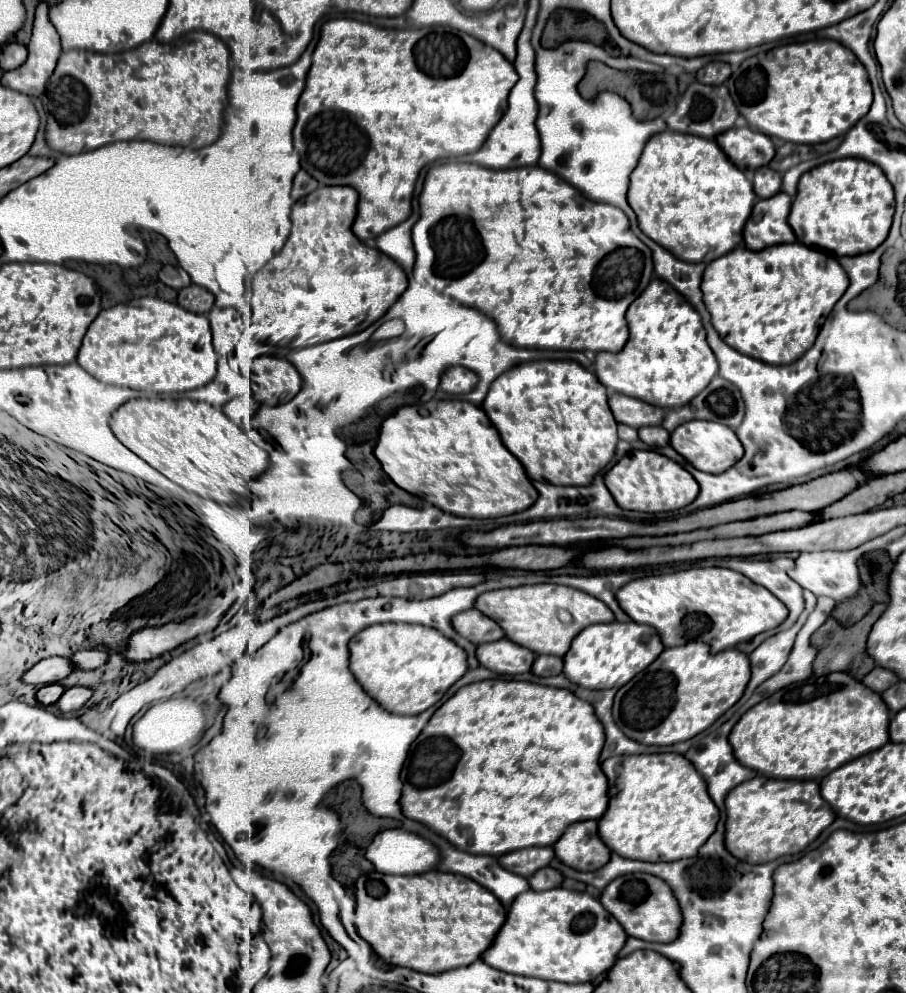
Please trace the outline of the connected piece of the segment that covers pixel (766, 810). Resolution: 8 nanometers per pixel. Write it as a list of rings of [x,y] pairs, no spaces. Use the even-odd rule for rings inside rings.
[[[757,775],[737,785],[725,799],[725,805],[725,845],[729,853],[749,863],[767,863],[781,855],[799,853],[835,821],[833,809],[819,795],[817,781],[779,781]]]

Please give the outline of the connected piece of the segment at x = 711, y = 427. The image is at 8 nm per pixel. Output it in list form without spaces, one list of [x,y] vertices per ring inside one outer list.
[[[687,421],[687,423],[679,425],[671,433],[671,445],[693,467],[697,467],[699,471],[705,471],[705,473],[723,473],[725,469],[729,469],[733,463],[737,463],[743,457],[743,447],[741,447],[737,435],[729,427],[715,423],[715,421]]]

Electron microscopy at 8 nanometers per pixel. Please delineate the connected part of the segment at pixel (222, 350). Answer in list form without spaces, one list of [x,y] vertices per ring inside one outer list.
[[[213,307],[209,313],[209,323],[211,323],[211,333],[213,333],[213,347],[217,351],[217,355],[227,355],[229,351],[233,351],[233,347],[237,345],[243,329],[245,329],[245,321],[239,309],[233,307]]]

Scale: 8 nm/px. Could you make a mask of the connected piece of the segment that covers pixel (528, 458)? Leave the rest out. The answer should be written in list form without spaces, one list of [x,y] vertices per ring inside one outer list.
[[[527,361],[527,363],[515,365],[513,369],[509,369],[509,373],[501,373],[501,377],[497,377],[497,381],[493,381],[493,385],[491,385],[487,397],[483,399],[481,407],[487,413],[487,417],[491,419],[491,423],[495,425],[495,429],[499,431],[505,447],[523,463],[529,479],[533,479],[533,481],[547,479],[553,485],[589,485],[593,475],[599,469],[603,469],[613,459],[613,455],[615,455],[615,445],[619,441],[617,439],[617,421],[615,421],[615,417],[611,413],[611,407],[607,403],[607,389],[597,381],[597,377],[591,371],[583,369],[575,361],[545,361],[545,363],[543,361]]]

